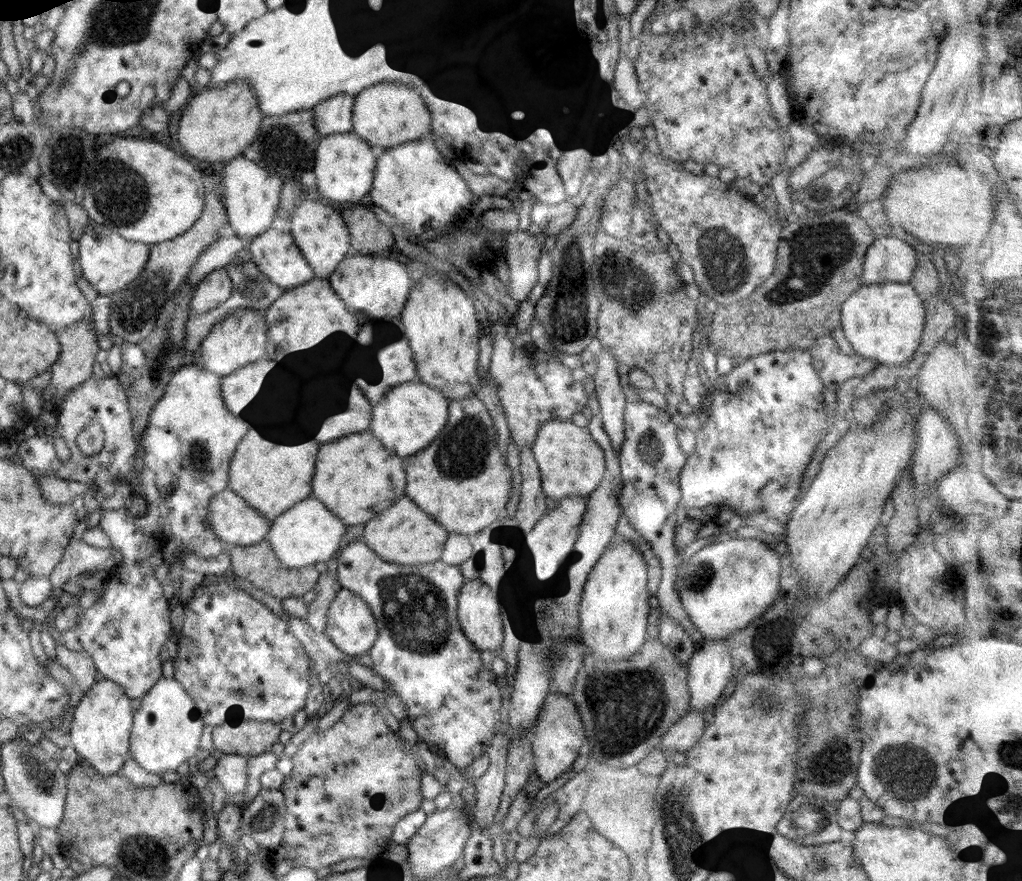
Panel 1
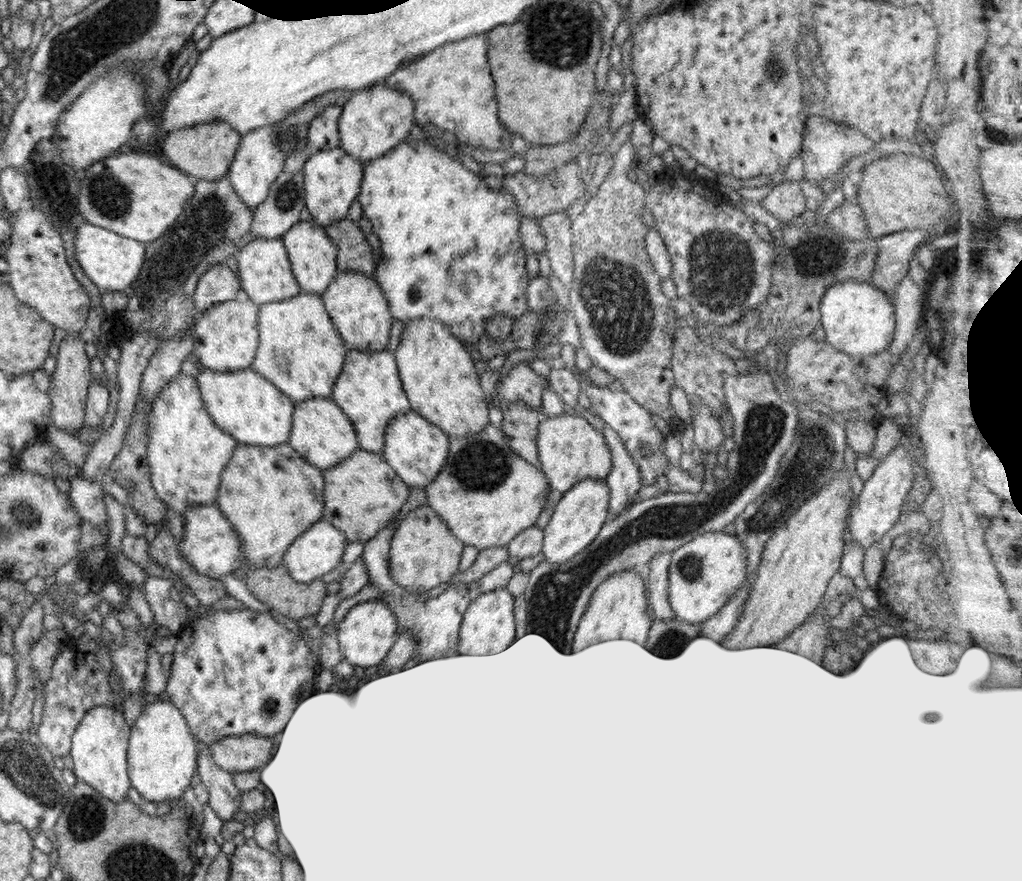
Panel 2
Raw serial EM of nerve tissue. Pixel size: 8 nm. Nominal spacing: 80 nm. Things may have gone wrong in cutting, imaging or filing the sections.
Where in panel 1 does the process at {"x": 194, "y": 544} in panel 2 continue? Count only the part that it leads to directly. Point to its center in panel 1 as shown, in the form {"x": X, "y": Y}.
{"x": 235, "y": 522}

